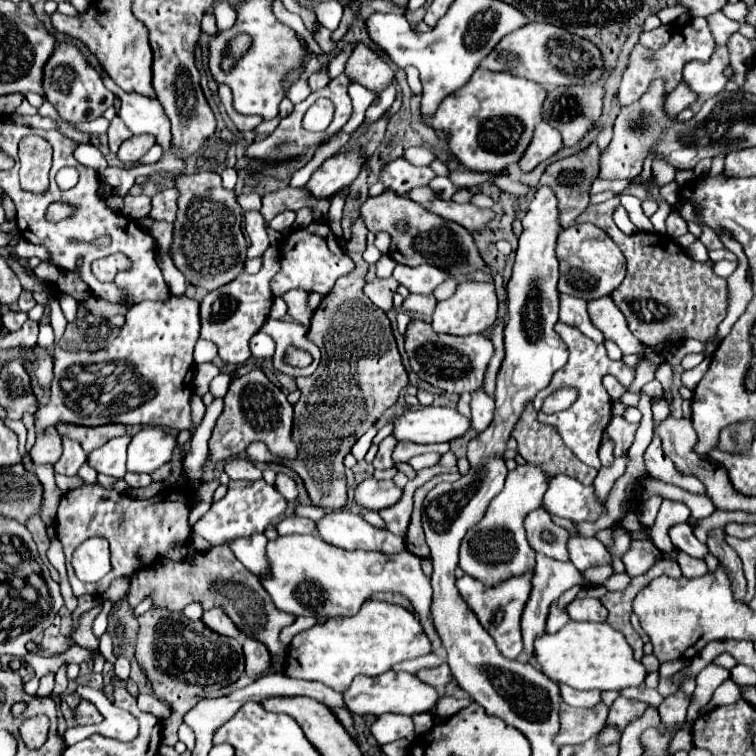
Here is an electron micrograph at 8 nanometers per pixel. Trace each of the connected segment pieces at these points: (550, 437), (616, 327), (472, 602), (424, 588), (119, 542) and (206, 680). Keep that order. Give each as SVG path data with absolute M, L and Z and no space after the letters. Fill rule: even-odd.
M531 404L525 408L523 416L519 418L519 422L517 422L515 430L513 430L513 438L515 438L517 444L519 444L519 450L517 450L517 452L519 452L527 462L531 462L531 464L539 466L541 470L545 470L547 476L567 474L567 476L579 480L581 484L591 484L591 478L593 478L595 470L589 468L589 466L585 466L585 464L581 464L581 460L575 458L575 454L561 442L557 430L555 430L553 426L547 426L547 424L539 424L539 422L537 422L535 410L533 410Z
M611 296L587 302L587 312L591 322L605 334L607 340L613 340L623 354L643 354L643 344L629 332L625 316L619 312Z
M531 574L507 580L507 582L499 584L499 586L493 586L493 588L487 588L481 582L477 582L477 580L469 578L469 576L463 576L463 578L457 580L457 590L465 598L467 606L475 612L481 626L493 636L493 640L497 642L497 648L501 650L501 654L505 654L507 658L517 658L521 654L521 650L523 650L519 618L523 614L523 606L527 602L527 598L529 598ZM497 614L499 614L499 622L497 622Z
M279 536L277 540L271 540L267 544L267 560L271 562L271 570L267 570L267 574L259 574L259 582L263 582L263 588L269 592L275 606L283 612L295 616L315 616L319 622L325 622L327 618L333 616L351 616L359 612L361 604L373 592L401 592L413 602L419 622L425 628L425 634L431 638L433 650L437 652L443 646L431 620L431 582L421 570L421 560L407 550L399 552L397 560L393 560L391 556L379 552L363 552L363 550L347 552L323 542L319 536Z
M81 486L75 490L69 490L63 494L59 510L57 510L57 538L65 548L67 556L67 574L73 588L73 594L85 596L93 594L99 596L107 590L109 582L117 576L131 576L139 570L141 564L153 564L157 562L171 544L185 542L191 536L191 528L187 524L189 516L189 502L183 492L165 490L155 498L149 500L133 500L127 494L119 494L115 490L103 490L99 486ZM101 536L107 538L111 544L111 572L95 584L83 584L77 580L73 566L71 566L71 554L73 550L87 538Z
M149 610L139 618L139 640L135 656L147 678L153 682L153 692L159 700L167 702L173 710L169 720L163 724L163 744L177 744L177 728L187 710L191 710L201 698L201 692L215 692L227 688L239 680L245 672L245 660L239 640L219 636L205 628L199 620L189 622L181 612Z

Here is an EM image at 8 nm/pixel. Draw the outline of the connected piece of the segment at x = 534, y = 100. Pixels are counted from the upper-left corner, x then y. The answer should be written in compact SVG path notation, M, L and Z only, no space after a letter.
M477 68L465 86L443 98L435 114L423 114L425 126L445 132L447 146L453 156L471 170L503 170L519 162L535 124L541 122L541 104L547 90L537 82L507 72L491 72Z

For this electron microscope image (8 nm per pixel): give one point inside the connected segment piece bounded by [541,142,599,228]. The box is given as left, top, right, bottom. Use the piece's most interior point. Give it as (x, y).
(570, 178)

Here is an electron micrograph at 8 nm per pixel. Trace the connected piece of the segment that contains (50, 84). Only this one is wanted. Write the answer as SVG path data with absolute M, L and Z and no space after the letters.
M61 42L57 44L53 56L49 58L49 62L45 64L45 76L43 76L43 88L45 94L49 98L49 102L57 108L59 116L71 124L79 124L79 122L91 122L95 118L99 118L105 108L113 106L115 94L109 92L103 84L103 80L99 78L99 74L87 64L87 60L83 58L83 54L79 52L77 46L69 44L69 42Z

